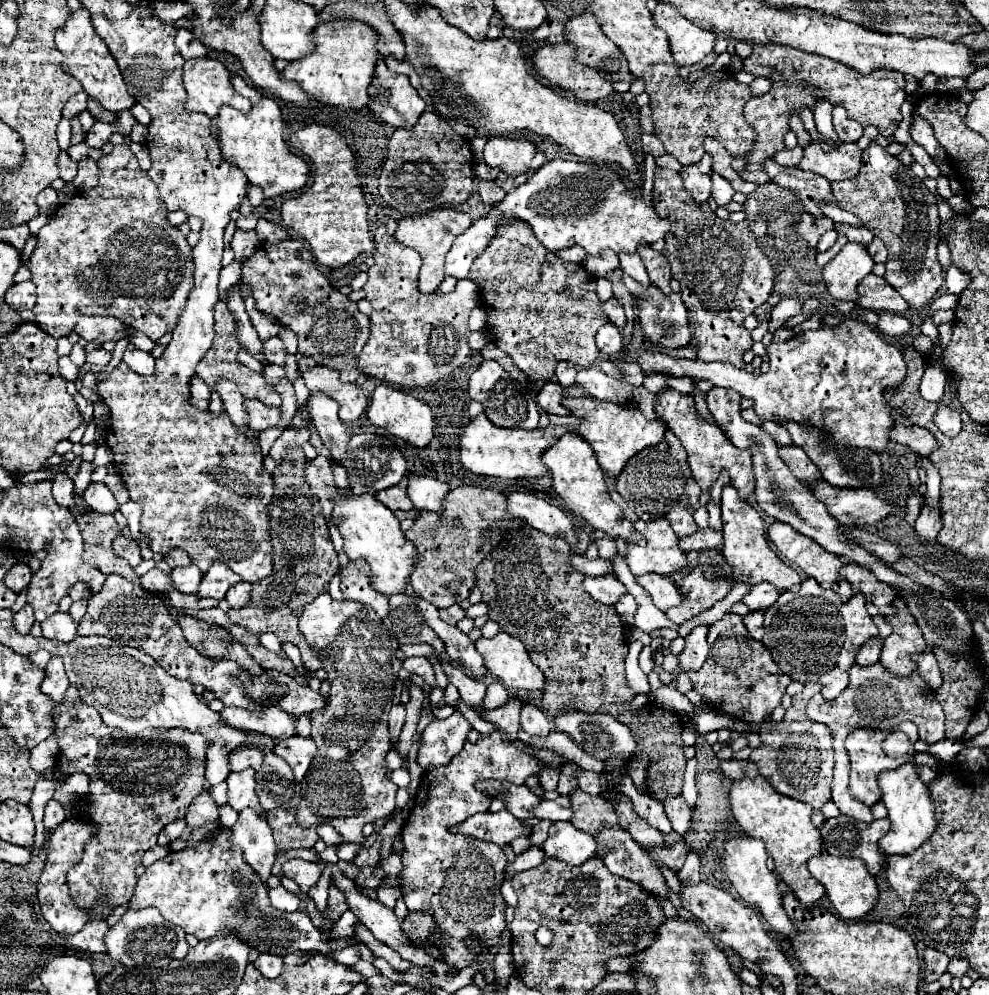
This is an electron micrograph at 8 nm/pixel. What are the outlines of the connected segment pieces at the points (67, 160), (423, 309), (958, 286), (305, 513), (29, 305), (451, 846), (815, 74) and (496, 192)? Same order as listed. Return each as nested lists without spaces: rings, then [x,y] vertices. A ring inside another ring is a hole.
[[[59,153],[57,155],[57,167],[59,167],[59,177],[69,183],[75,179],[77,175],[77,163],[67,155],[67,153]]]
[[[383,225],[375,231],[375,243],[377,243],[377,247],[373,251],[375,265],[369,267],[369,271],[367,271],[369,281],[363,287],[363,291],[367,293],[365,299],[373,305],[373,313],[369,317],[369,321],[371,321],[369,339],[357,359],[357,369],[361,369],[361,373],[365,373],[367,377],[373,377],[379,381],[385,379],[387,383],[399,385],[405,389],[433,387],[435,381],[447,377],[453,369],[467,365],[473,355],[469,349],[469,343],[467,343],[467,339],[471,335],[471,331],[467,327],[467,319],[469,319],[471,311],[479,305],[479,291],[469,279],[461,279],[453,293],[423,295],[417,289],[417,273],[421,267],[421,257],[415,253],[415,249],[401,245],[395,237],[391,237],[387,233],[387,229]]]
[[[951,265],[947,269],[947,273],[945,273],[945,285],[947,285],[949,293],[959,295],[969,285],[969,281],[971,281],[971,277],[961,267],[957,267],[957,265]]]
[[[291,445],[281,465],[275,467],[275,495],[269,503],[269,521],[271,521],[271,541],[273,541],[273,573],[265,581],[253,583],[251,601],[243,609],[229,609],[227,615],[231,623],[249,629],[253,635],[275,633],[283,641],[291,641],[299,647],[303,655],[303,667],[315,671],[321,667],[321,661],[301,641],[297,621],[303,613],[303,607],[315,601],[317,595],[329,589],[329,581],[339,571],[337,551],[333,549],[327,521],[321,513],[319,499],[311,493],[309,483],[305,481],[305,465],[309,459],[303,453],[301,445]]]
[[[23,281],[17,285],[11,285],[11,289],[5,295],[5,301],[9,307],[21,311],[21,309],[33,309],[35,305],[35,285],[33,281]]]
[[[501,731],[481,735],[477,743],[465,743],[459,757],[447,767],[425,773],[423,787],[419,787],[415,807],[401,831],[403,835],[403,887],[405,905],[415,913],[433,913],[437,937],[447,933],[445,943],[439,945],[443,961],[451,969],[465,969],[477,961],[483,949],[499,943],[501,931],[505,929],[505,909],[501,897],[503,871],[507,865],[505,853],[499,845],[473,841],[451,833],[451,827],[465,821],[473,813],[487,811],[489,797],[477,793],[475,783],[483,779],[505,779],[513,785],[525,785],[528,777],[541,771],[541,763],[529,753],[517,749],[513,743],[503,741]],[[443,775],[443,777],[439,777]],[[479,935],[477,943],[471,945],[469,937]]]
[[[753,45],[753,53],[745,59],[745,71],[751,73],[753,77],[767,77],[771,81],[771,89],[761,95],[761,97],[753,97],[745,103],[743,107],[743,117],[749,125],[753,125],[755,129],[755,137],[753,137],[753,147],[751,151],[745,155],[745,159],[749,161],[765,161],[767,157],[773,157],[775,153],[779,153],[783,149],[783,137],[785,133],[789,131],[789,115],[791,111],[801,111],[803,107],[809,107],[813,109],[817,101],[825,99],[829,101],[831,105],[841,105],[847,109],[849,113],[849,119],[855,119],[859,121],[863,127],[867,125],[875,125],[879,129],[881,135],[885,137],[891,137],[893,131],[897,129],[899,121],[901,121],[901,113],[899,113],[899,107],[903,105],[905,101],[905,91],[903,91],[903,75],[901,73],[895,73],[891,69],[877,69],[873,71],[871,75],[861,75],[837,61],[829,61],[825,57],[819,57],[819,55],[809,55],[809,53],[801,53],[797,49],[789,49],[785,45]]]
[[[479,181],[479,195],[485,205],[497,205],[505,197],[505,191],[493,181]]]

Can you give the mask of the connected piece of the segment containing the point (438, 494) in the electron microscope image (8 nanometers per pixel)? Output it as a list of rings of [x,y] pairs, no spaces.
[[[407,473],[409,485],[407,495],[415,509],[427,509],[427,511],[441,511],[445,493],[449,493],[449,485],[441,483],[433,477],[421,477],[415,473]]]

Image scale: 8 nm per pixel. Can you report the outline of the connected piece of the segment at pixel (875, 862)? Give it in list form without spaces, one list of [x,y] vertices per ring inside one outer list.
[[[839,815],[827,819],[821,825],[821,837],[825,851],[839,857],[859,857],[867,863],[869,873],[877,875],[885,865],[887,855],[879,851],[877,841],[889,831],[887,819],[875,819],[871,823],[853,821],[851,817]]]

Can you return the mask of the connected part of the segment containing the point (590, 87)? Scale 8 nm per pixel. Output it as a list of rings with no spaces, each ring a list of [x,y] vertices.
[[[547,43],[543,45],[541,49],[537,49],[533,55],[531,55],[531,65],[533,65],[533,71],[541,77],[545,77],[551,85],[559,87],[559,89],[565,89],[565,91],[571,91],[575,95],[577,101],[599,101],[607,95],[613,93],[613,83],[611,81],[605,81],[597,71],[581,65],[575,61],[573,57],[573,45],[569,43]]]

